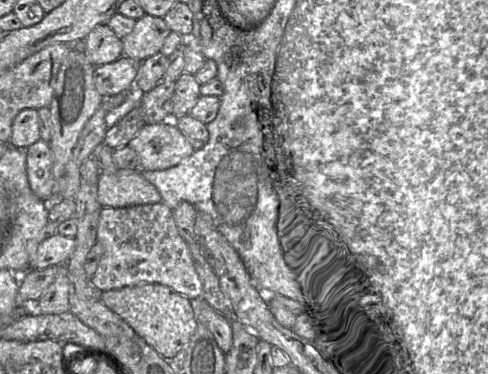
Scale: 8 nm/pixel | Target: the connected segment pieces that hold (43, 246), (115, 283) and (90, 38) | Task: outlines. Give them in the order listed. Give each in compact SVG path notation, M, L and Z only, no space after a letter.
M58 233L43 240L30 263L30 269L44 269L50 266L65 265L75 247L73 237Z
M163 202L124 208L103 207L99 215L97 242L103 248L90 283L99 291L162 284L189 299L203 297L203 287L188 244L180 236L172 210Z
M99 25L86 36L84 54L94 67L112 63L122 56L122 41L106 25Z

